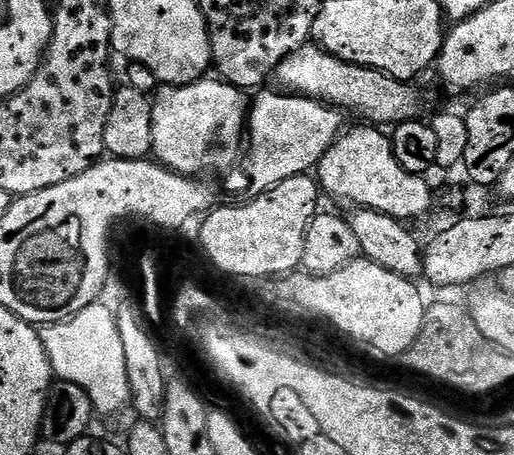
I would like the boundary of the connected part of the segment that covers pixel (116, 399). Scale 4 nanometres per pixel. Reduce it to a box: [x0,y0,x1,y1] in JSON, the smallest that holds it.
[39,303,131,414]

